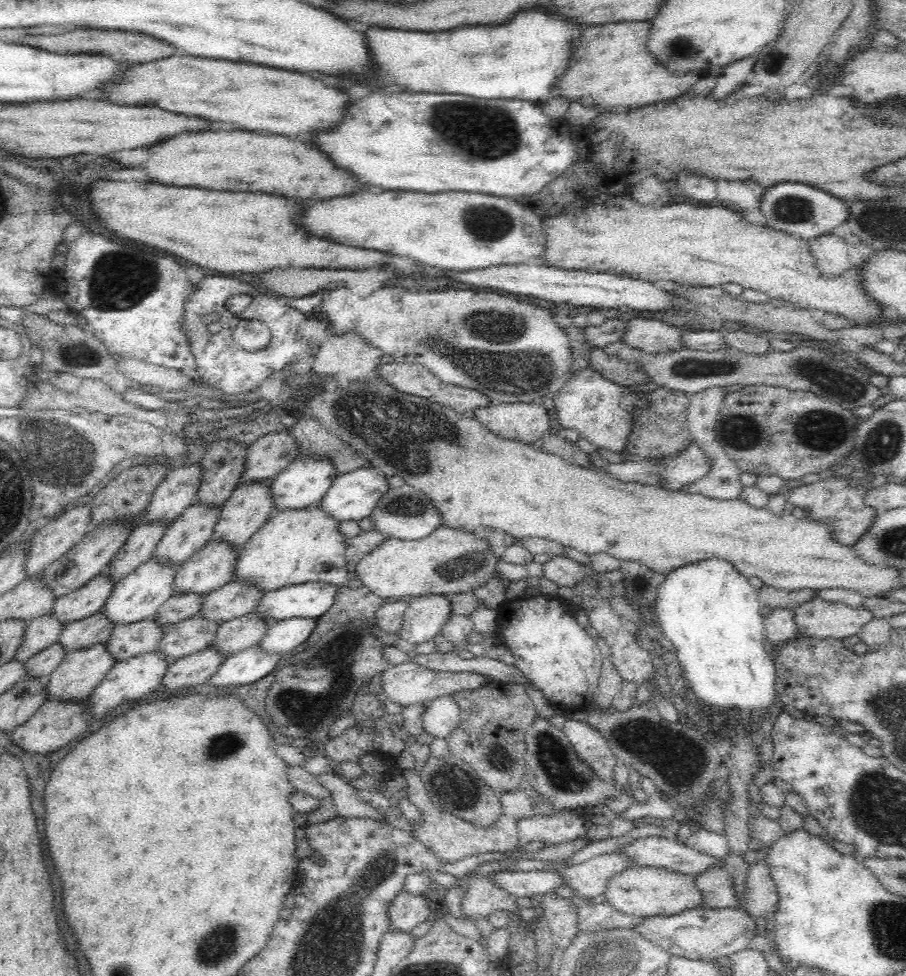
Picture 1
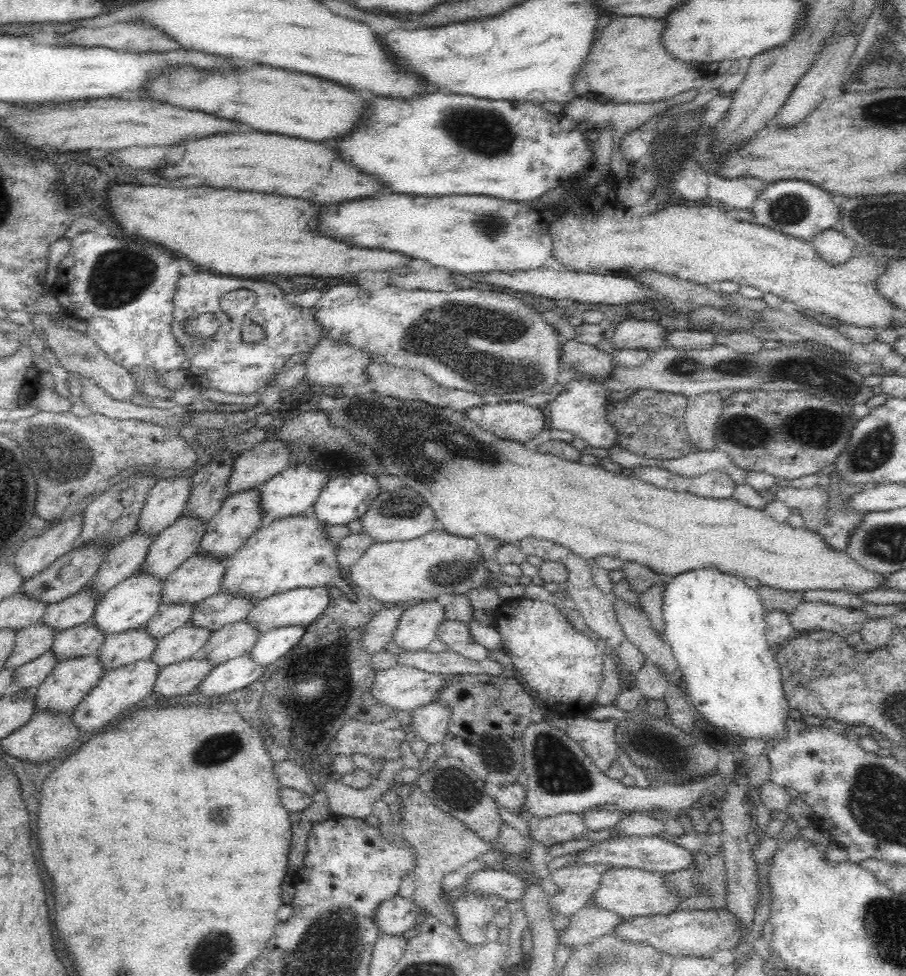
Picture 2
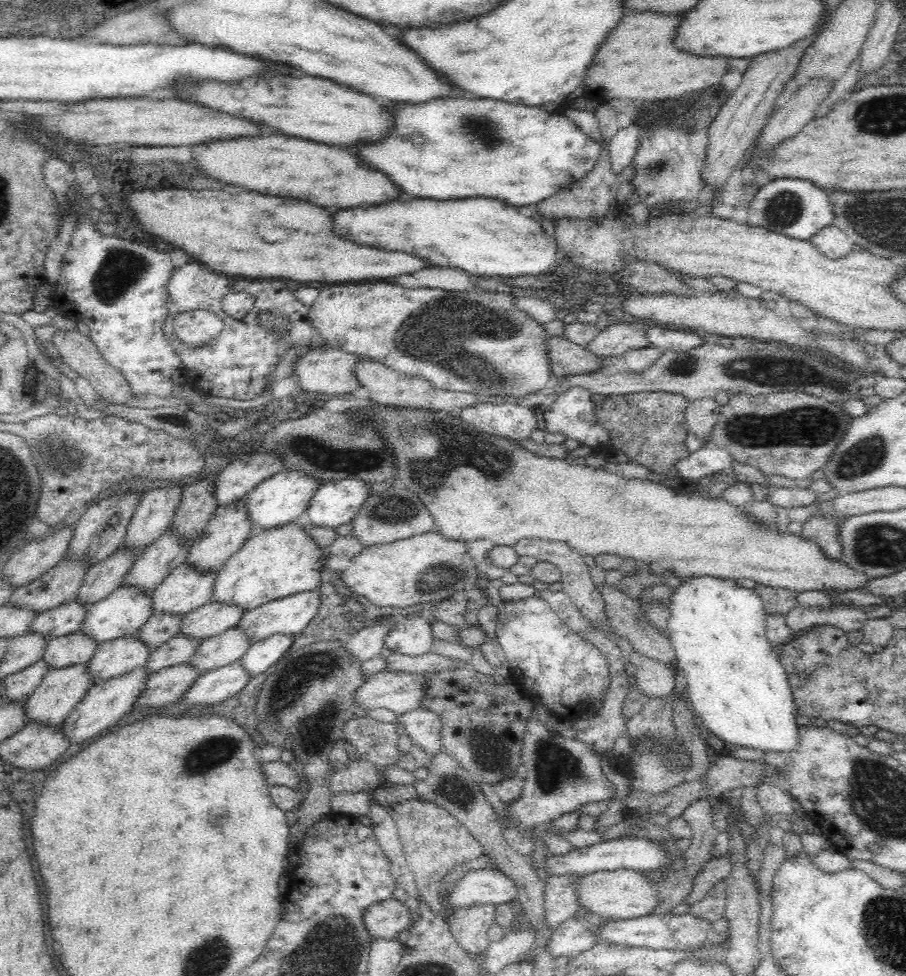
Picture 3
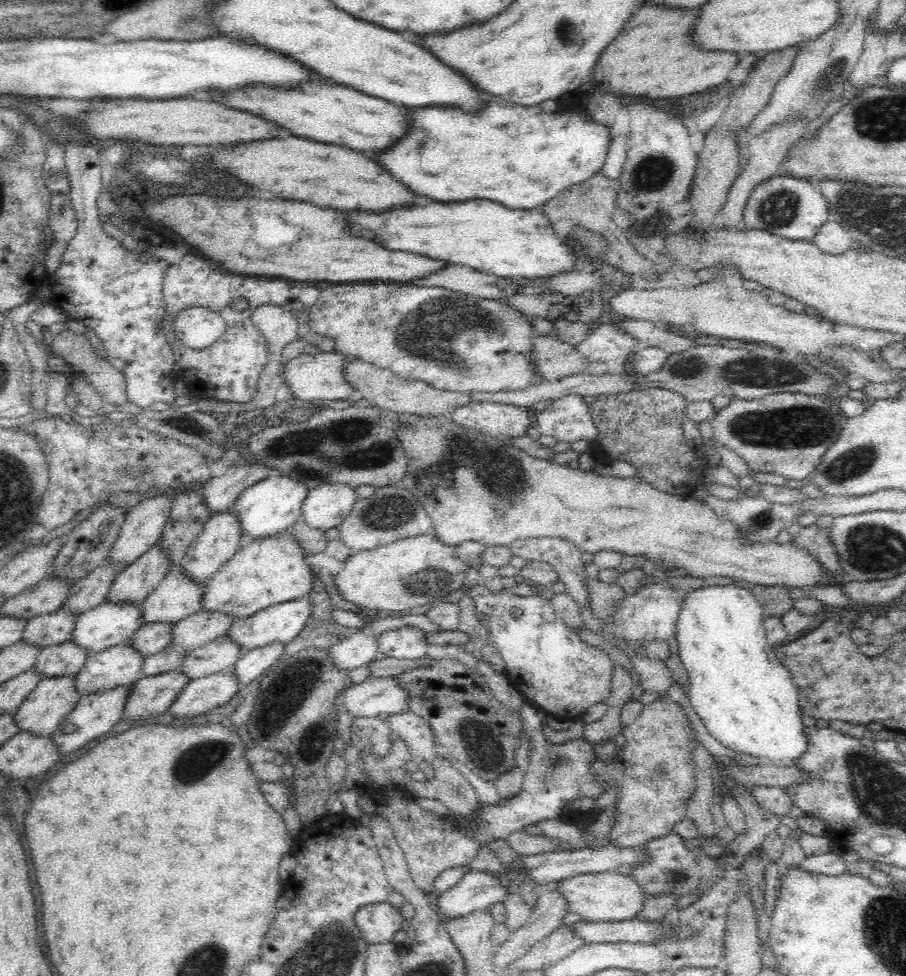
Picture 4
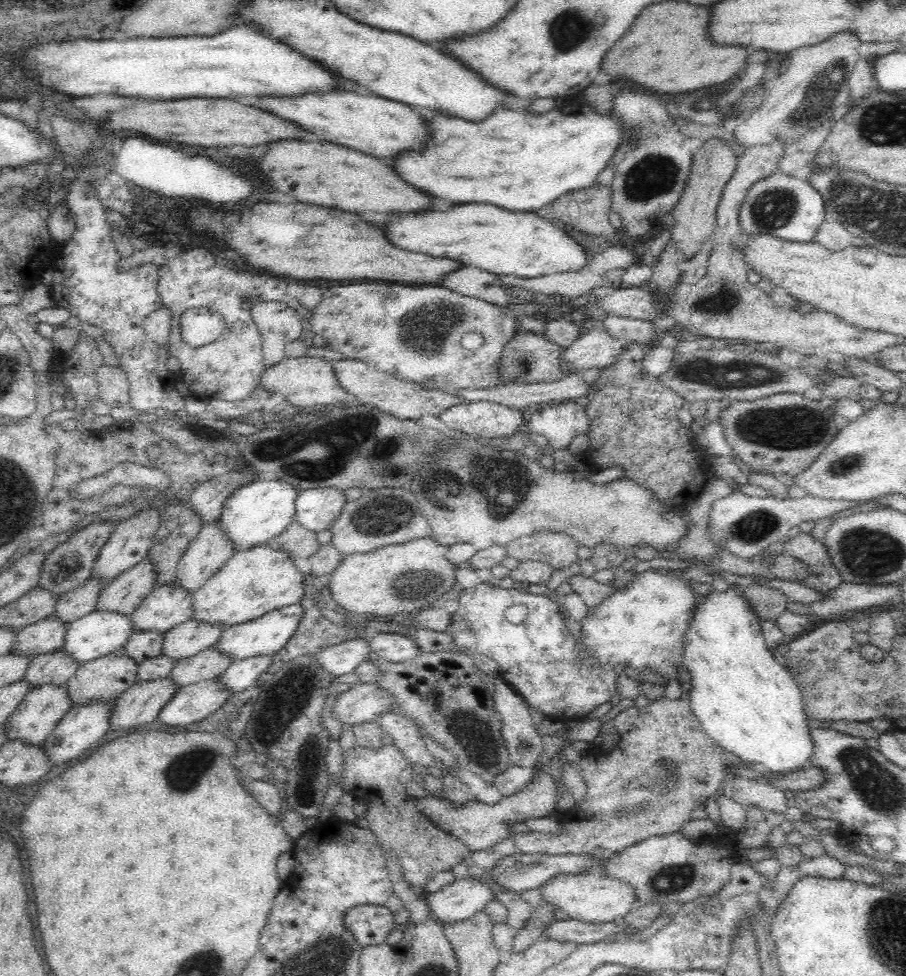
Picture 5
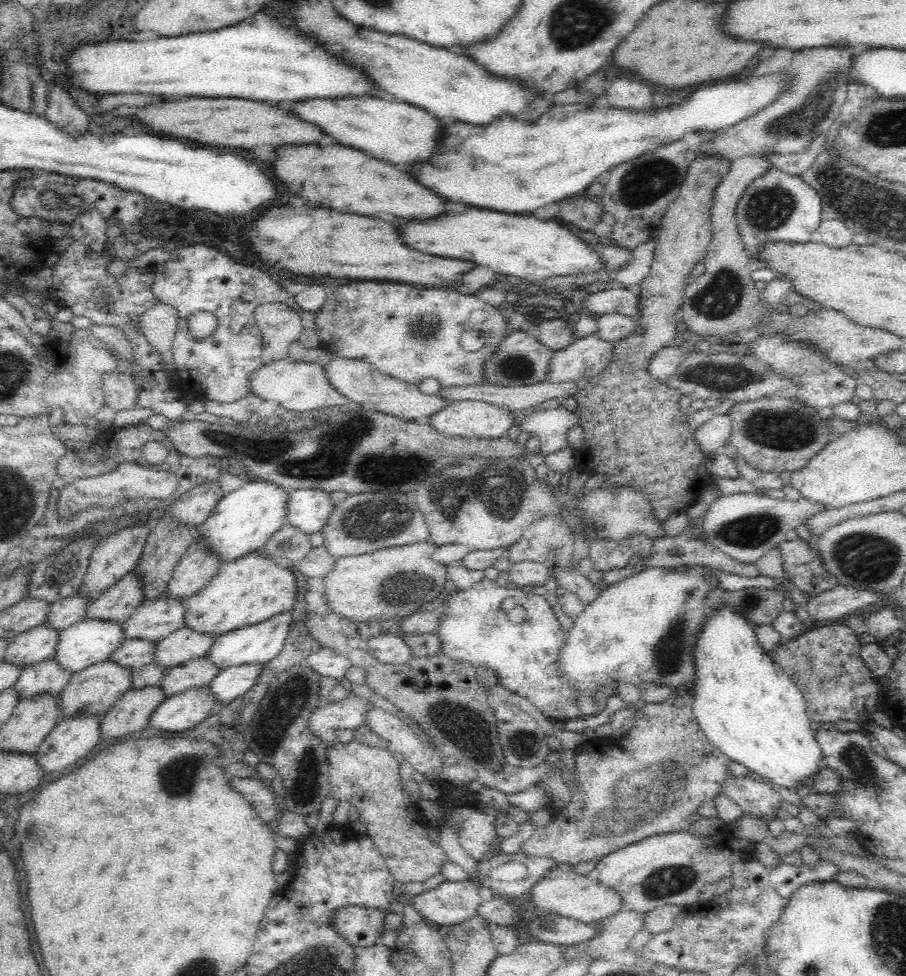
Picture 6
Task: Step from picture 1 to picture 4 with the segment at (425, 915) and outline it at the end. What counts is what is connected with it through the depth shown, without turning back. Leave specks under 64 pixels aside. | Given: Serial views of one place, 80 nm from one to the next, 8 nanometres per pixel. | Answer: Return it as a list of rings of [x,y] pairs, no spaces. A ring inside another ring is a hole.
[[[386,901],[364,904],[354,912],[354,923],[360,929],[362,940],[370,944],[390,941],[406,922],[400,909]]]

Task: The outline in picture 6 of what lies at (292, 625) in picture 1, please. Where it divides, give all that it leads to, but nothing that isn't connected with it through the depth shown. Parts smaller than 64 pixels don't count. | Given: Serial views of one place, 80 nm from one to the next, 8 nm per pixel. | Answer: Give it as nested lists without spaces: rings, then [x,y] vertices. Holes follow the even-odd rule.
[[[257,664],[226,667],[219,670],[208,684],[212,695],[214,695],[217,708],[246,694],[256,684],[258,674],[263,669],[262,664]]]

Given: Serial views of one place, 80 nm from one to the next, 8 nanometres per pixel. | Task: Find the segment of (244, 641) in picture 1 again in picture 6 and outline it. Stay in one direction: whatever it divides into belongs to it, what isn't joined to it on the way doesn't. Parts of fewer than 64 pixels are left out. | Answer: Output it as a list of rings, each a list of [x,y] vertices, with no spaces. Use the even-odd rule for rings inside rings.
[[[201,656],[167,669],[158,685],[164,691],[164,698],[171,697],[208,685],[218,671],[218,667],[214,667],[214,663],[210,663],[208,657]]]

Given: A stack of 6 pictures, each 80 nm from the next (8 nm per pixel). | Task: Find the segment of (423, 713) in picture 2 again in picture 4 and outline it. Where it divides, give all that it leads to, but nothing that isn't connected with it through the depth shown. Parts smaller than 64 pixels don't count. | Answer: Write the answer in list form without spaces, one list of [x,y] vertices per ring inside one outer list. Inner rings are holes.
[[[406,710],[388,715],[385,720],[394,738],[400,738],[402,743],[406,743],[412,760],[430,763],[437,757],[432,727],[422,717]]]

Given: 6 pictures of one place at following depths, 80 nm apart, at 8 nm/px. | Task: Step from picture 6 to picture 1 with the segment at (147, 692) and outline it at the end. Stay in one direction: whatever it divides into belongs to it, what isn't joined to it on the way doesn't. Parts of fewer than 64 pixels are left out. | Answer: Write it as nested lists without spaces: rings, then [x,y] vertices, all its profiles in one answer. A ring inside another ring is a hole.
[[[206,647],[179,658],[168,664],[160,680],[160,686],[166,696],[191,692],[199,684],[206,683],[224,659],[214,647]]]

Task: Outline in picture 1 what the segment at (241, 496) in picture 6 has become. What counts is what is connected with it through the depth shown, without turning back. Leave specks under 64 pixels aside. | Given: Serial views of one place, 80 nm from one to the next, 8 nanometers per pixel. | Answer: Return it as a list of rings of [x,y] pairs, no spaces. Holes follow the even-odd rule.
[[[298,457],[269,483],[271,496],[274,497],[274,513],[284,510],[302,510],[317,506],[336,478],[336,469],[326,457]]]

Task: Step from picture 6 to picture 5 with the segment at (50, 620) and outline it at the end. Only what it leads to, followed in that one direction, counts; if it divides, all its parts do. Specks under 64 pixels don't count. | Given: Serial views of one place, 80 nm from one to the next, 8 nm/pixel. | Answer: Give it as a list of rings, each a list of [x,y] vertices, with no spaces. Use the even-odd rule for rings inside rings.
[[[98,577],[90,578],[74,590],[61,594],[51,616],[64,625],[74,622],[94,611],[99,594],[109,582]]]

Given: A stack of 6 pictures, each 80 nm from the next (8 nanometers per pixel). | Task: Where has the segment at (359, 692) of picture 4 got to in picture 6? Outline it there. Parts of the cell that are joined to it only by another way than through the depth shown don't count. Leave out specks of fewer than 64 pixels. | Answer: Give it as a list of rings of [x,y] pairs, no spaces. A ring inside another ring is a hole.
[[[348,695],[340,702],[319,705],[308,716],[306,731],[316,735],[321,741],[332,744],[336,740],[335,730],[354,730],[364,723],[364,714],[372,704],[367,699]]]

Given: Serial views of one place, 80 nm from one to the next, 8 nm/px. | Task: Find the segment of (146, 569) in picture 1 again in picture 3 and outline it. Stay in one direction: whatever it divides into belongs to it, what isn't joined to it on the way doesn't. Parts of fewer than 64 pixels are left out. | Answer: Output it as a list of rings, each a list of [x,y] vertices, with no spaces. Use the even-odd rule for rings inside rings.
[[[134,587],[114,589],[104,600],[89,605],[78,632],[92,638],[97,646],[114,642],[118,638],[126,638],[126,636],[136,637],[139,628],[152,615],[151,594],[142,593],[140,589],[134,589]]]

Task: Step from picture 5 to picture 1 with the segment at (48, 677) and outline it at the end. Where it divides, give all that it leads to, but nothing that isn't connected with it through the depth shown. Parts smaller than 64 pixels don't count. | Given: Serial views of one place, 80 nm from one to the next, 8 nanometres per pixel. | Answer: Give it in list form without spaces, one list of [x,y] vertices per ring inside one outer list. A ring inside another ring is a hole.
[[[96,613],[64,626],[58,644],[64,647],[65,653],[87,649],[106,644],[112,630],[112,621],[106,619],[104,613]]]

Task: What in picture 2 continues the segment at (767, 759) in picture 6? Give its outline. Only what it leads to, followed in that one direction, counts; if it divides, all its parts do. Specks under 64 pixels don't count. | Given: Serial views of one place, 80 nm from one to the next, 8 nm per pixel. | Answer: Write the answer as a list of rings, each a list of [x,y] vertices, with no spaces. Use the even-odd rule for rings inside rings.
[[[712,568],[674,578],[664,590],[664,638],[682,671],[682,684],[697,717],[734,740],[785,739],[789,704],[774,648],[766,639],[764,608],[757,589]]]

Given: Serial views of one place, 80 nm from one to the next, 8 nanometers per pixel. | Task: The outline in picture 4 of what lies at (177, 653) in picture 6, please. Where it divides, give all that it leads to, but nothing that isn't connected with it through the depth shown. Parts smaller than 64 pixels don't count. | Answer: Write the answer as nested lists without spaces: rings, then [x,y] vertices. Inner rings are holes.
[[[200,609],[175,623],[170,647],[176,647],[188,654],[195,648],[226,635],[232,622],[230,616],[224,613],[208,613]]]

